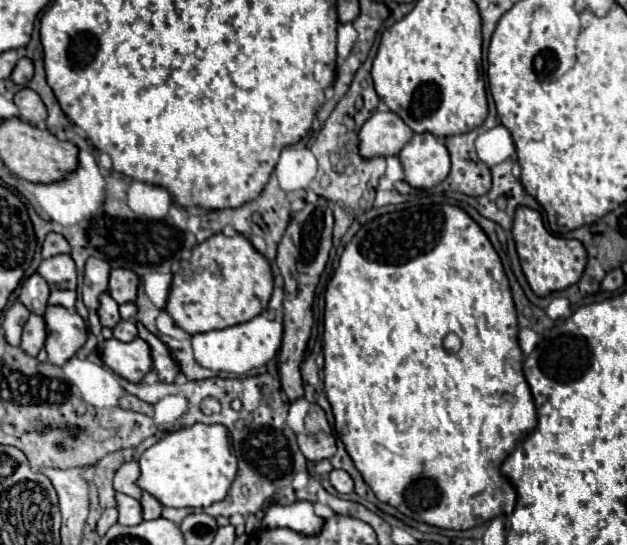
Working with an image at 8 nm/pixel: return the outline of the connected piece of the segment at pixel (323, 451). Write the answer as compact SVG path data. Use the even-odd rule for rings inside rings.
M317 404L309 406L307 418L305 418L305 430L301 434L297 434L297 444L303 452L303 456L311 462L327 460L335 454L335 450L337 450L335 438L333 438L331 426L329 426L321 406L317 406Z

